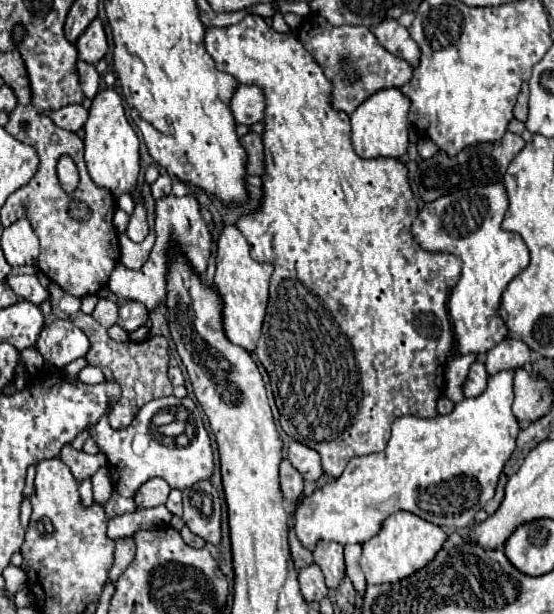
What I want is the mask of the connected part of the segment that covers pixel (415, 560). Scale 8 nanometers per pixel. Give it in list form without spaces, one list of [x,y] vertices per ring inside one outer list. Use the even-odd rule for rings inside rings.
[[[394,512],[392,516],[388,516],[388,520],[384,520],[380,532],[362,544],[360,568],[366,576],[366,582],[368,584],[388,584],[388,582],[398,582],[410,576],[412,572],[424,568],[436,556],[436,552],[442,548],[446,538],[448,536],[440,526],[424,518],[418,518],[416,514]]]

